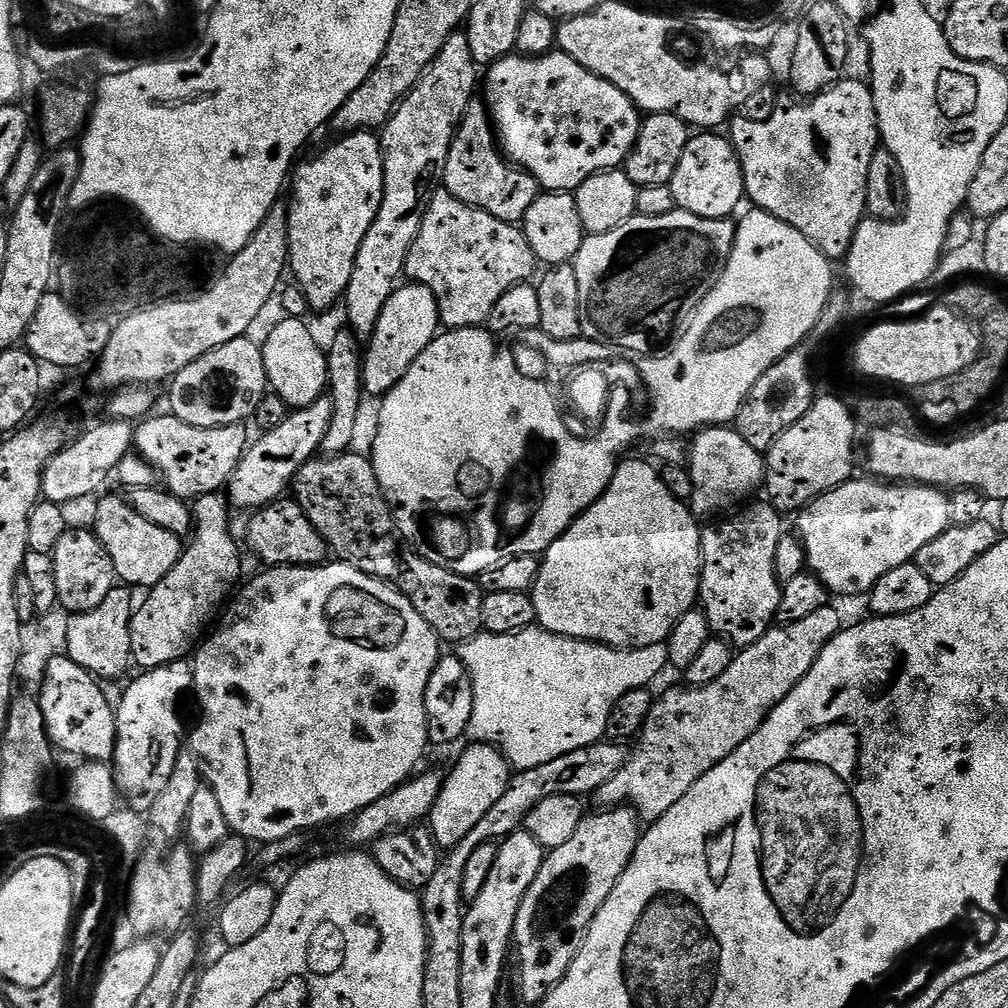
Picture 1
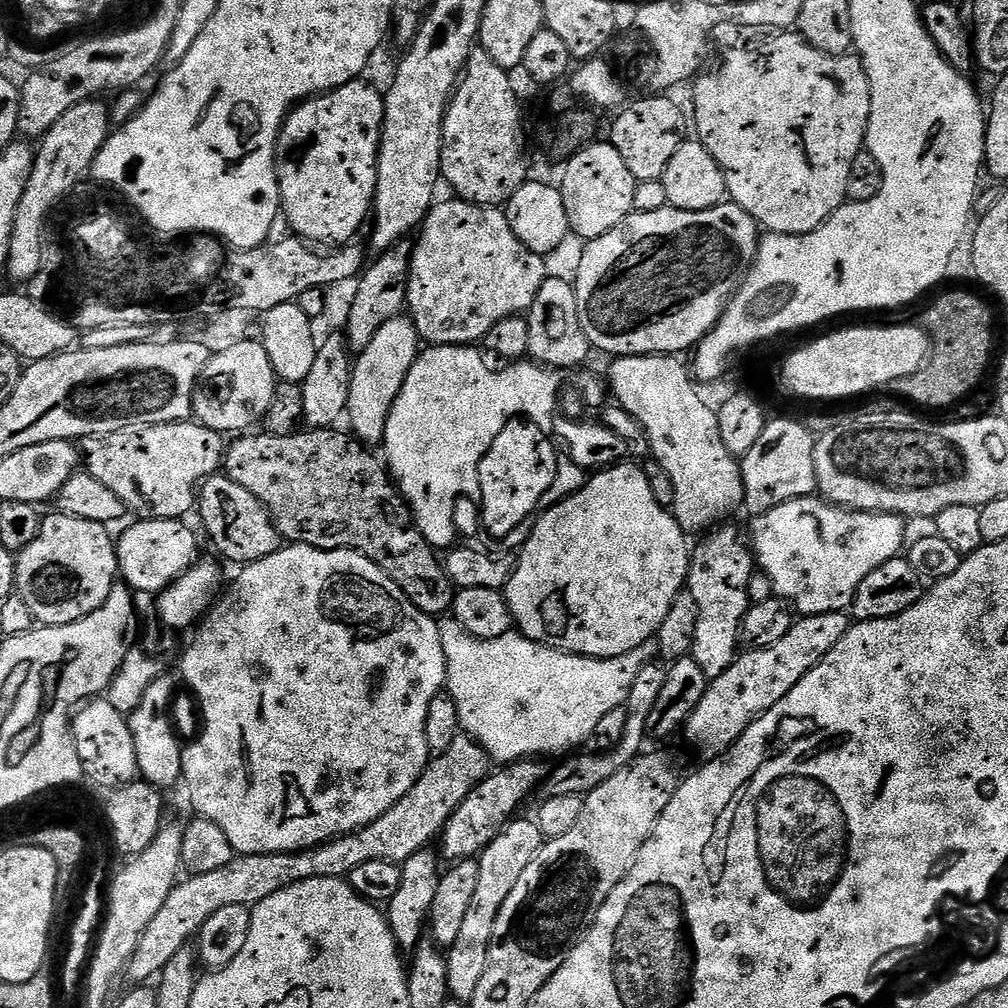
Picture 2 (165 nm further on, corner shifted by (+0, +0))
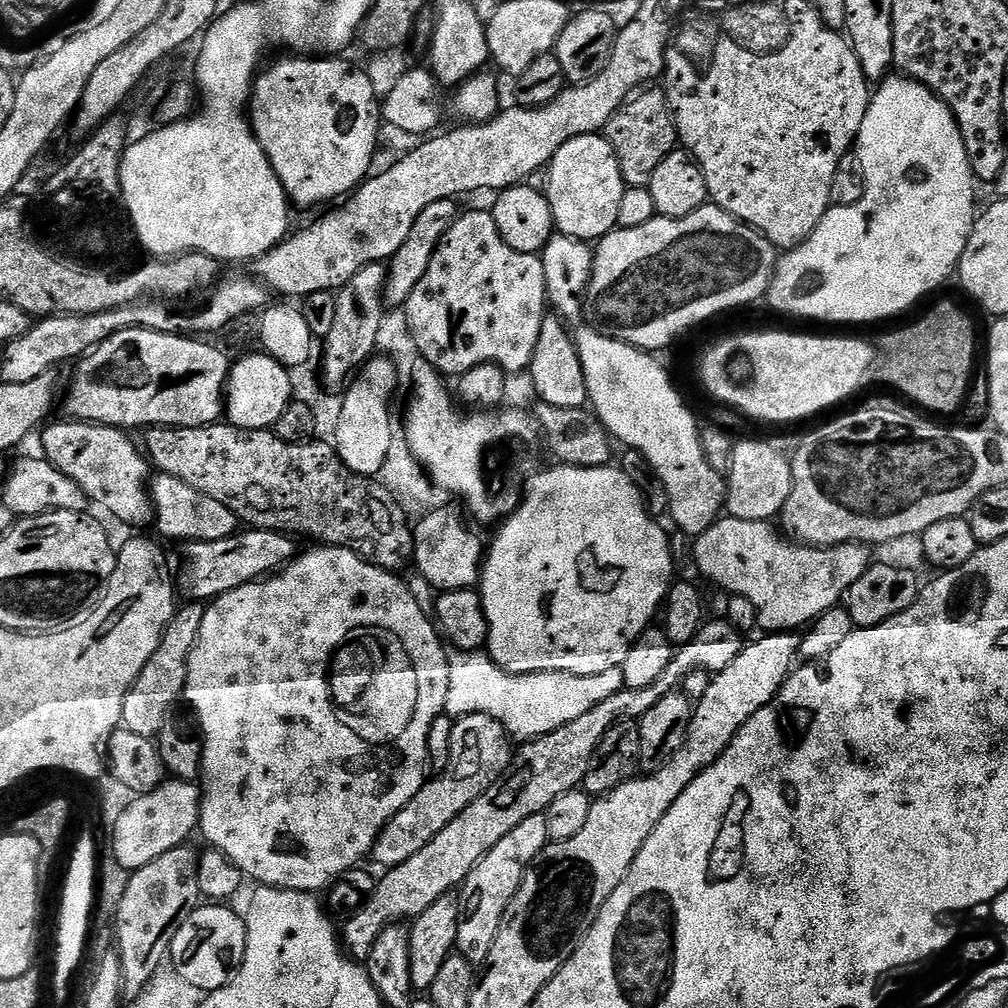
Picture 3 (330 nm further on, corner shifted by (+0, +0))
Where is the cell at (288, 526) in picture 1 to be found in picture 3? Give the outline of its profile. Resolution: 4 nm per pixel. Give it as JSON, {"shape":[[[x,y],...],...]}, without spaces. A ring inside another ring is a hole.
{"shape":[[[156,474],[151,477],[150,503],[154,513],[154,528],[168,540],[218,542],[222,538],[237,535],[238,521],[233,512],[222,506],[222,502],[214,502],[214,498],[194,490],[194,486],[173,476]]]}

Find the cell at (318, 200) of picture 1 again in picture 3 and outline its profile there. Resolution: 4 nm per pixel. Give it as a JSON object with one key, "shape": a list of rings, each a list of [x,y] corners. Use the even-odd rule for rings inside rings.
{"shape":[[[291,55],[270,65],[268,69],[265,67],[257,75],[250,101],[252,132],[262,146],[270,166],[278,174],[284,193],[295,207],[296,204],[300,208],[312,208],[315,204],[331,205],[355,192],[373,171],[376,139],[382,127],[382,104],[363,67],[355,68],[347,64],[344,58]]]}

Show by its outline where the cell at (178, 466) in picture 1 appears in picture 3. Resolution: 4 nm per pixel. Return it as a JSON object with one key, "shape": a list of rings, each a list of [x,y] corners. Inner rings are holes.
{"shape":[[[63,419],[57,424],[49,423],[39,433],[40,448],[44,451],[41,452],[43,459],[50,461],[58,470],[62,470],[66,478],[74,478],[74,482],[82,486],[89,501],[93,505],[101,504],[114,519],[121,520],[124,524],[151,525],[154,513],[150,503],[150,461],[138,447],[137,441],[135,444],[125,429],[114,428],[111,424],[90,424],[83,420]]]}

